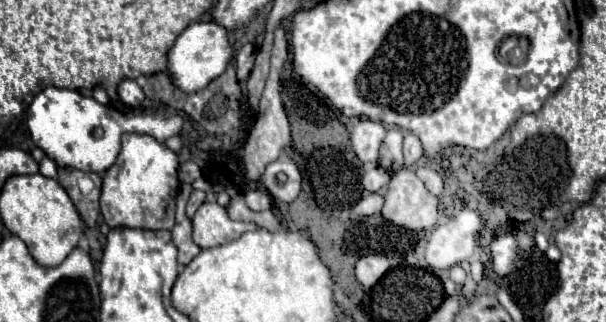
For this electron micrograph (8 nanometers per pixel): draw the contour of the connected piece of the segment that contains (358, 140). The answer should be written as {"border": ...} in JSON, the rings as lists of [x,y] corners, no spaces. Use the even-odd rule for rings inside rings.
{"border":[[[362,118],[360,122],[356,122],[352,126],[350,142],[352,142],[352,148],[354,148],[356,156],[362,162],[374,162],[384,136],[386,136],[386,128],[384,128],[382,122]]]}

